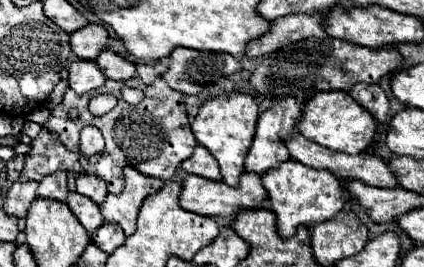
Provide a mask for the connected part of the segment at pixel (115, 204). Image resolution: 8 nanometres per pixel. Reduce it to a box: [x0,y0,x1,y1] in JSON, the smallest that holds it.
[102,165,164,235]

